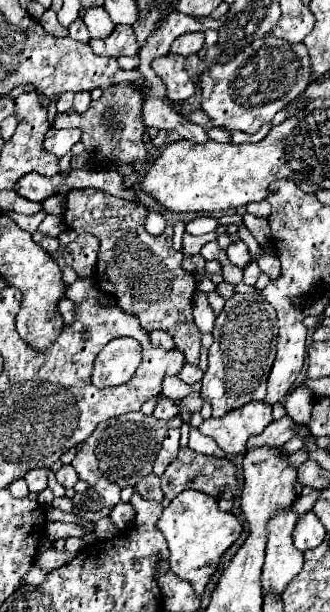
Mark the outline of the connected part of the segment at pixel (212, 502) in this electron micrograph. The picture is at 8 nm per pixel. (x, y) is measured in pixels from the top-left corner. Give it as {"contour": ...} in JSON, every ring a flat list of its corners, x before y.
{"contour":[[182,491,172,499,172,503,164,509,156,527,164,533,168,551,170,551,170,569,176,577,186,579,196,595,202,595,204,585,212,577,218,567,222,553,238,539,242,533,240,521,232,513,224,513,218,509,216,499,208,497,202,491]]}

